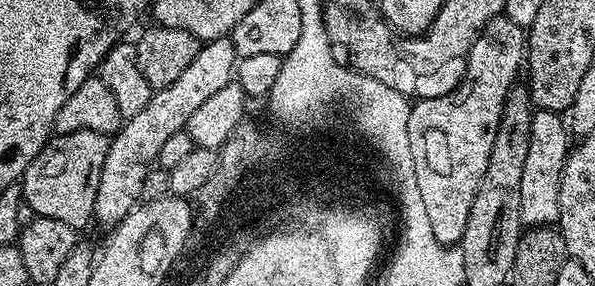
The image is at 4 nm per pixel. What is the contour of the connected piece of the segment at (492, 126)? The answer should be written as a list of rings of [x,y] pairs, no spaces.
[[[504,17],[491,19],[482,29],[475,45],[471,45],[465,76],[460,85],[443,97],[417,99],[410,106],[407,141],[410,142],[411,161],[415,161],[415,181],[419,181],[419,194],[423,197],[423,206],[427,208],[431,230],[443,244],[460,244],[463,229],[467,229],[467,217],[471,213],[475,193],[483,181],[483,173],[487,173],[487,161],[491,161],[491,145],[495,145],[495,133],[501,124],[507,93],[518,82],[517,74],[520,71],[522,74],[526,59],[526,28]]]

